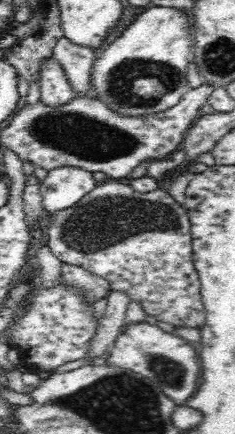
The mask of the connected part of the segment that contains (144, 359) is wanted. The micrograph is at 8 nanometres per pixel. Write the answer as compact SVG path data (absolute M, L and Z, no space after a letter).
M147 322L125 327L113 342L106 364L132 370L151 379L177 406L183 405L187 398L195 394L199 382L200 365L196 344Z

